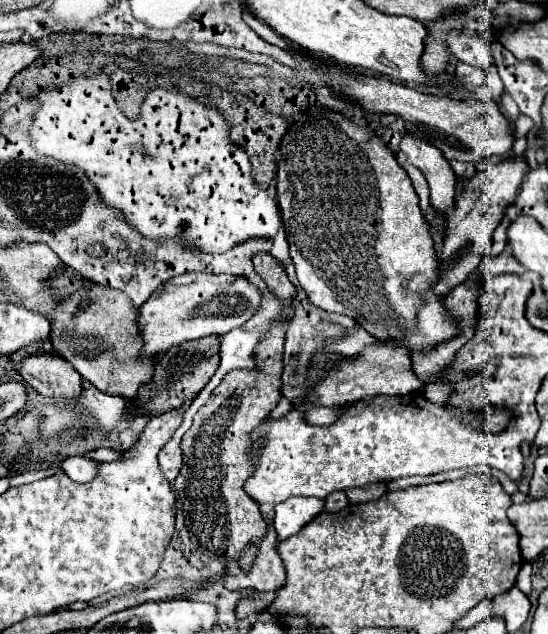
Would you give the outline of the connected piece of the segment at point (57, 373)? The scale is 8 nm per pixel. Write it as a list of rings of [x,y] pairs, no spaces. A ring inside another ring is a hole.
[[[42,353],[20,361],[16,381],[32,387],[44,397],[72,397],[80,391],[82,377],[56,353]]]

